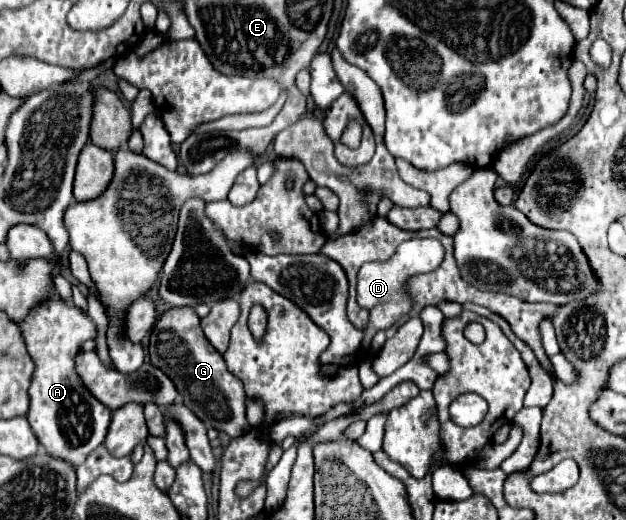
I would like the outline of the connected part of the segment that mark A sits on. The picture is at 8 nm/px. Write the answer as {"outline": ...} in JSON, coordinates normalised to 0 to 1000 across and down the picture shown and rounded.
{"outline":[[[80,571],[80,587],[54,594],[54,602],[48,602],[32,621],[32,637],[42,656],[45,679],[58,698],[51,740],[45,752],[48,821],[80,879],[99,883],[121,902],[166,848],[179,802],[179,790],[137,752],[125,717],[118,713],[118,687],[128,671],[128,660],[134,660],[137,652],[150,652],[153,625],[128,594],[109,590],[102,579]]]}

